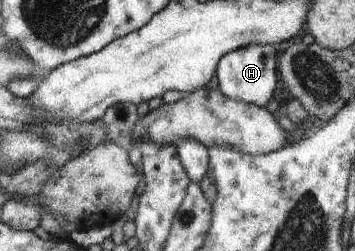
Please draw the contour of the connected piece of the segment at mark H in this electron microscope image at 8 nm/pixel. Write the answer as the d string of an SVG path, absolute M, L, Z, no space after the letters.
M251 44L230 51L222 55L216 67L218 88L226 98L265 108L277 87L276 61L275 48L271 44Z

